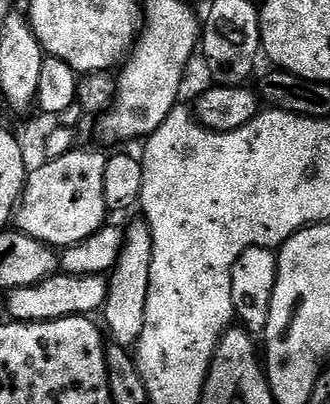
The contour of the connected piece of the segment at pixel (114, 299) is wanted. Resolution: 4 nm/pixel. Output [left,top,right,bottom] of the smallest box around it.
[101,217,152,349]

